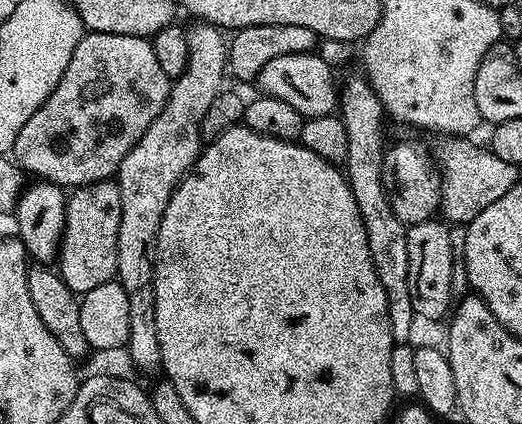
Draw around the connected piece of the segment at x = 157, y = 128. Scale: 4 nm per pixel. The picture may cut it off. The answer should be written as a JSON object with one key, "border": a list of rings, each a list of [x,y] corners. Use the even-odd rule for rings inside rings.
{"border":[[[200,20],[194,21],[187,30],[187,68],[169,88],[169,99],[163,108],[163,112],[159,112],[159,116],[155,116],[155,120],[151,124],[151,128],[147,128],[147,132],[143,132],[143,136],[139,136],[139,140],[135,144],[135,148],[131,148],[131,152],[127,152],[127,156],[123,156],[123,164],[119,167],[115,175],[115,181],[119,188],[119,196],[123,200],[123,208],[121,209],[121,219],[119,220],[119,244],[117,245],[117,277],[116,281],[121,283],[123,292],[127,292],[127,305],[131,308],[131,332],[129,333],[129,344],[127,353],[129,358],[141,370],[161,370],[161,353],[159,352],[159,332],[155,328],[155,292],[153,291],[153,260],[151,251],[157,240],[159,232],[159,224],[163,220],[163,212],[167,212],[167,204],[171,200],[171,196],[175,192],[175,188],[185,179],[186,174],[192,170],[197,158],[201,155],[203,143],[201,141],[201,125],[203,124],[203,115],[207,113],[207,108],[211,108],[211,104],[215,100],[215,96],[219,96],[223,87],[226,85],[227,79],[227,38],[218,27],[211,25],[209,22]]]}

